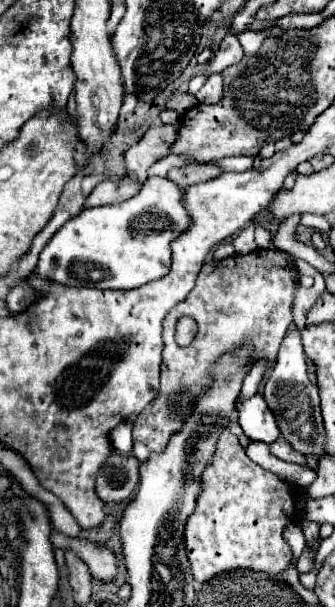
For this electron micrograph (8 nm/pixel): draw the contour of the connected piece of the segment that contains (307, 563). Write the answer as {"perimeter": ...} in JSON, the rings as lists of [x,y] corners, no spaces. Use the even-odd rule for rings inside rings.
{"perimeter":[[[306,546],[306,548],[304,548],[304,552],[300,554],[298,562],[296,562],[296,570],[298,570],[300,574],[310,572],[310,570],[314,568],[314,558],[316,558],[316,550],[312,550],[310,546]]]}

